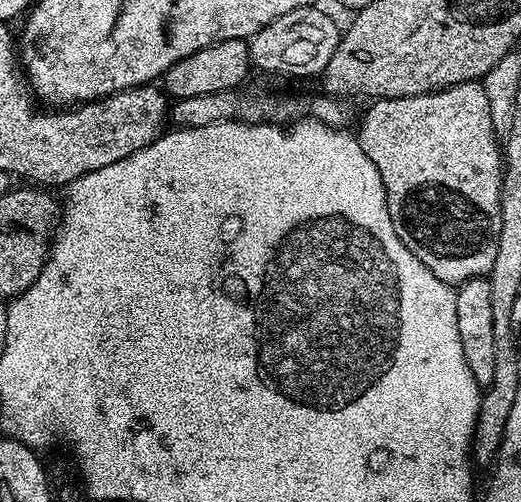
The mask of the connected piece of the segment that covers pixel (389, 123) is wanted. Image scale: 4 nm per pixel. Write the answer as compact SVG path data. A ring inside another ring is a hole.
M480 81L464 82L449 86L446 90L438 90L431 94L416 94L410 98L379 98L372 103L373 107L361 118L361 131L356 131L355 137L361 143L361 150L375 164L385 189L387 212L391 212L391 224L395 224L395 232L409 251L439 280L450 284L462 284L469 278L479 278L488 275L489 269L495 264L495 252L501 227L501 172L503 169L503 150L499 145L499 131L491 124L491 104L487 104L485 87Z

